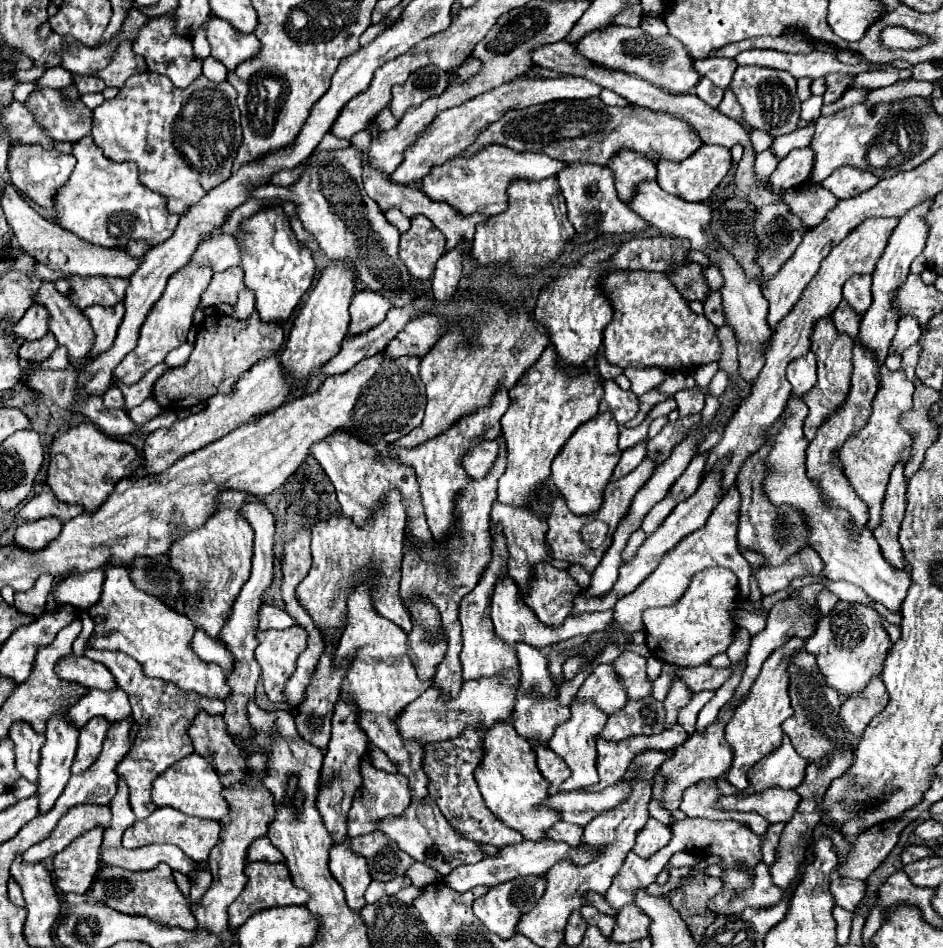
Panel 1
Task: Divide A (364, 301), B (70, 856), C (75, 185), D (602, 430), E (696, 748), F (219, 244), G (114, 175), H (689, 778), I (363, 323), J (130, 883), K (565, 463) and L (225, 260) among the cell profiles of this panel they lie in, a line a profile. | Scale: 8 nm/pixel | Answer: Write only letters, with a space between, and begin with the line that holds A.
A I
B
C G
D K
E H
F L
J

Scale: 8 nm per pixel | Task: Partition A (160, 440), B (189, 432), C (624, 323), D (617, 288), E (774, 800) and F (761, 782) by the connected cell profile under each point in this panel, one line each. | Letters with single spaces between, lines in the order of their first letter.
A B
C D
E
F

